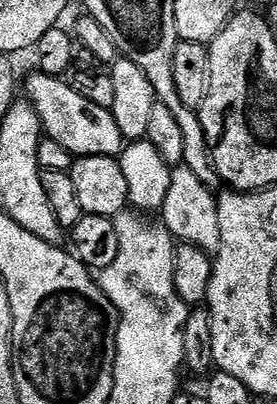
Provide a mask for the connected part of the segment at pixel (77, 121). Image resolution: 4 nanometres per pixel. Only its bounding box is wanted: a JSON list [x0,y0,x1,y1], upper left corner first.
[28,72,126,156]

